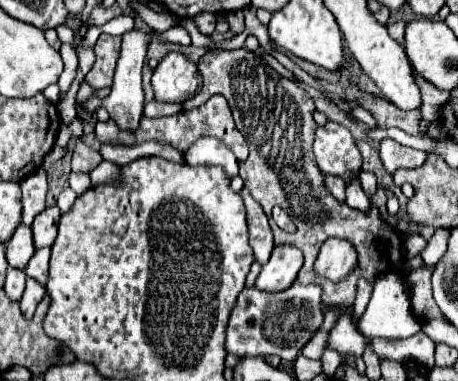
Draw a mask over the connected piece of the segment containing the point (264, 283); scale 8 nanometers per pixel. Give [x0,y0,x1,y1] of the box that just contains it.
[255,245,303,293]

